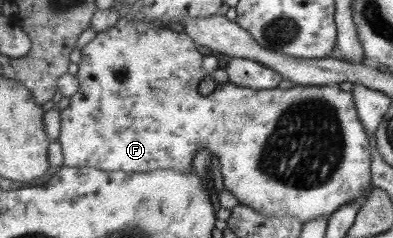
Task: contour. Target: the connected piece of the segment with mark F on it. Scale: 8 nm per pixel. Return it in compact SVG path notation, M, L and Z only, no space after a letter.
M118 18L118 21L105 31L96 33L96 36L86 43L80 50L80 63L77 64L77 72L75 74L78 80L78 91L69 97L69 103L65 109L59 111L61 114L61 131L57 137L60 144L63 162L62 166L70 167L93 167L107 172L126 172L126 173L146 173L155 169L174 169L180 172L188 172L193 168L194 156L198 149L206 148L210 153L210 159L215 156L220 165L220 173L222 176L223 189L233 193L238 198L238 203L254 208L256 212L264 214L264 216L292 216L298 218L300 222L324 216L328 219L330 214L342 205L352 202L352 200L360 200L358 196L362 192L368 190L370 183L370 145L368 145L368 135L364 133L364 127L358 119L353 97L348 91L339 90L336 86L298 86L294 85L287 89L250 89L249 87L236 87L230 81L215 84L214 89L206 96L202 96L202 89L198 89L198 85L202 85L204 72L202 69L202 59L206 55L202 55L198 51L198 42L195 42L186 33L175 33L163 27L154 27L150 22L136 20L134 18Z

